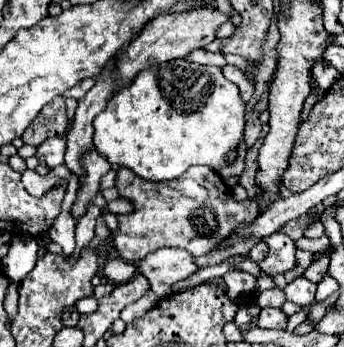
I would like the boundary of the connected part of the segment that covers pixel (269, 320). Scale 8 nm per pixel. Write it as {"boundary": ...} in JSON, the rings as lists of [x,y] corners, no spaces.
{"boundary":[[[264,308],[258,316],[258,326],[260,328],[278,328],[286,330],[288,326],[288,316],[280,308]]]}

